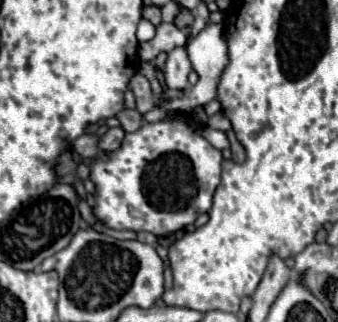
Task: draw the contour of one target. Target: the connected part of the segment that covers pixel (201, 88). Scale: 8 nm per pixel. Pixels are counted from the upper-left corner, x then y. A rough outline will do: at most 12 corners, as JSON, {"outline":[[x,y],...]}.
{"outline":[[222,23],[206,27],[188,43],[198,83],[144,115],[164,119],[166,111],[192,111],[216,99],[228,65]]}

